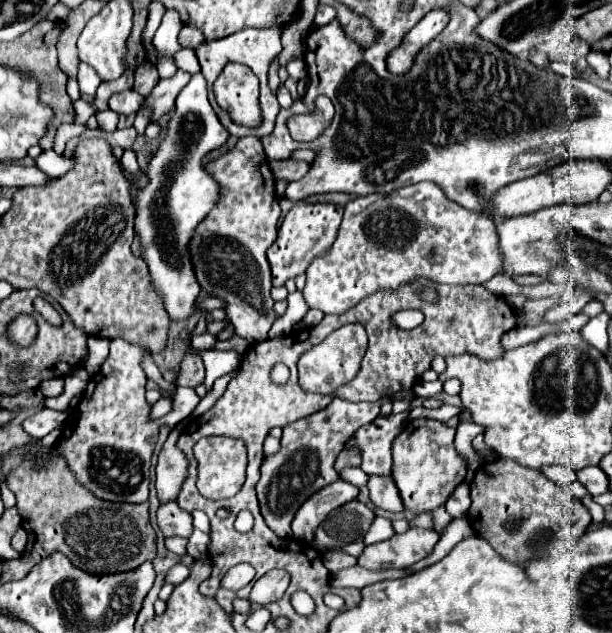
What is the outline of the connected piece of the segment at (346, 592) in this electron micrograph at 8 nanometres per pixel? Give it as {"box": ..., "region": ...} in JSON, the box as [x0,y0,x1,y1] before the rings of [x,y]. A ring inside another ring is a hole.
{"box":[339,589,361,609],"region":[[[341,589],[339,595],[345,599],[345,607],[343,609],[353,609],[361,601],[361,595],[359,595],[357,589]]]}

